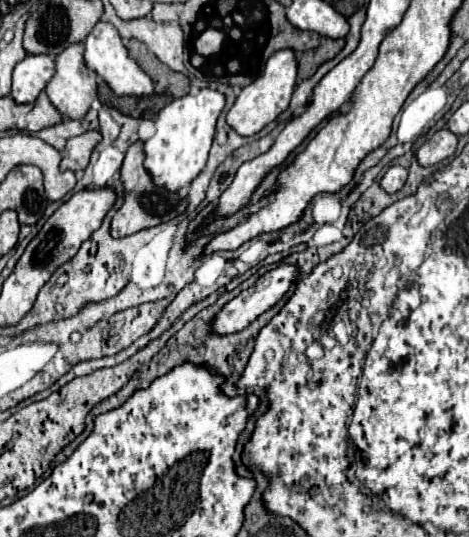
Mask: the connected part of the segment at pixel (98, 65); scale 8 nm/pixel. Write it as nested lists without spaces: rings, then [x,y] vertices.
[[[99,21],[93,27],[93,31],[87,35],[87,39],[85,39],[85,65],[89,69],[93,69],[97,75],[101,75],[115,95],[141,97],[141,95],[151,95],[153,93],[151,77],[137,65],[135,59],[129,57],[125,45],[121,43],[119,31],[109,21]]]

